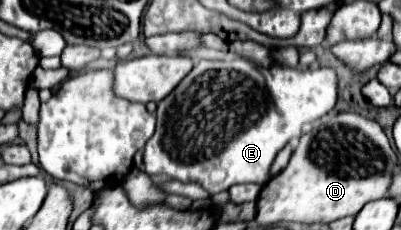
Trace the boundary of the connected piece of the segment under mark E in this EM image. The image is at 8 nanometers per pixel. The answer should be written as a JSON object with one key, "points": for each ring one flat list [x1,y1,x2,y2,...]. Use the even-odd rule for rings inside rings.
{"points":[[244,57,226,61,198,61,194,69,180,81,180,85,158,103,156,133,146,143,144,169,150,175,166,175,182,183,200,183,212,195,228,191,236,183,264,185,270,181,270,167,276,153,288,141,302,135,302,125,308,125,314,119,326,115,336,105,336,87,336,73,324,67,296,71,274,65,272,69,266,69,264,77,258,65],[268,79,276,79,272,89]]}

